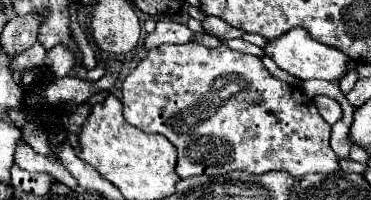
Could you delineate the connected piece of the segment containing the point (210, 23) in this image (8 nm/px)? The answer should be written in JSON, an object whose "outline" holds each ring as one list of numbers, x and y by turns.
{"outline":[[206,18,202,22,202,32,204,34,210,34,210,36,218,36,218,38,224,38,224,40,230,40,230,38,240,38,244,32,240,32,240,28,230,28,228,24,224,24,224,20,220,18]]}

